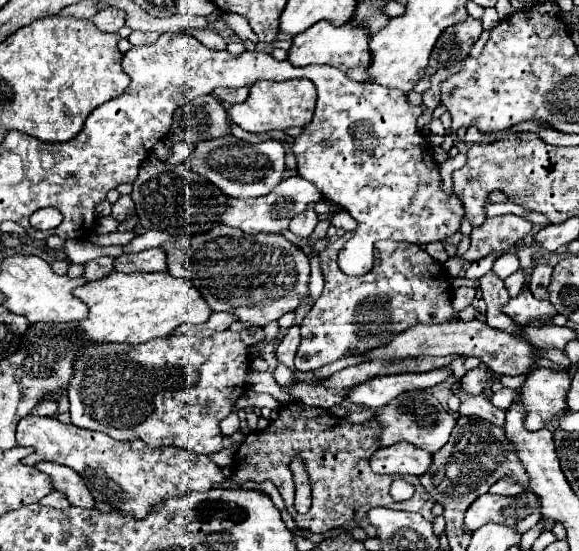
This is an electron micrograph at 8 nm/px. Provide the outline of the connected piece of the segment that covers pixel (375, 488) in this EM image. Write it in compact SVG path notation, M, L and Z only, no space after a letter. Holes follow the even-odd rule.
M301 402L283 404L277 420L273 420L265 430L253 430L245 436L243 444L239 446L239 452L233 456L233 468L235 476L233 480L237 484L245 480L253 482L265 482L271 480L285 506L287 512L293 516L297 528L307 528L311 532L327 532L331 528L339 528L345 522L353 520L365 520L367 510L375 506L403 506L405 510L415 510L429 522L435 520L431 506L433 498L425 492L417 476L379 476L373 474L369 459L379 446L379 426L377 422L363 422L363 424L349 424L343 418L337 418L329 414L329 410L323 408L311 408ZM295 456L301 456L305 462L305 470L309 474L311 482L311 510L307 514L299 514L293 506L295 500L295 482L293 472L289 468L291 460ZM403 478L415 486L413 498L405 502L393 502L389 488L391 482Z

